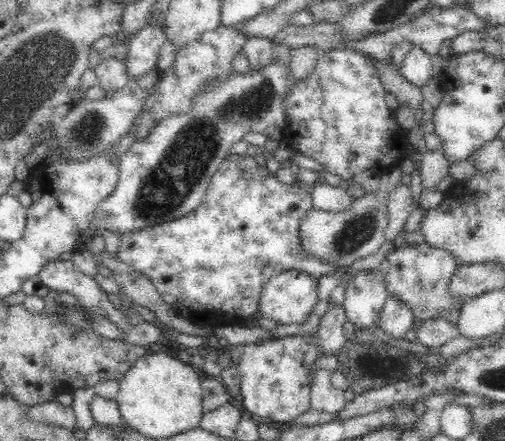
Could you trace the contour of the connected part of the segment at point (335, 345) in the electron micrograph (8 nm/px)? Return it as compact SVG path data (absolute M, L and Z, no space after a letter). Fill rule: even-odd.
M332 300L328 302L330 307L321 316L317 327L324 355L334 353L335 351L339 352L344 342L350 337L344 330L344 325L348 321L344 305L338 305L338 303Z

